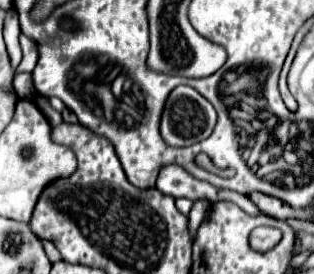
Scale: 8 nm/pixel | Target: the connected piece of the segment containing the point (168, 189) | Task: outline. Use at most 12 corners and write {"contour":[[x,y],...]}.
{"contour":[[177,164],[159,170],[155,188],[191,202],[225,200],[241,208],[243,194],[211,186]]}

